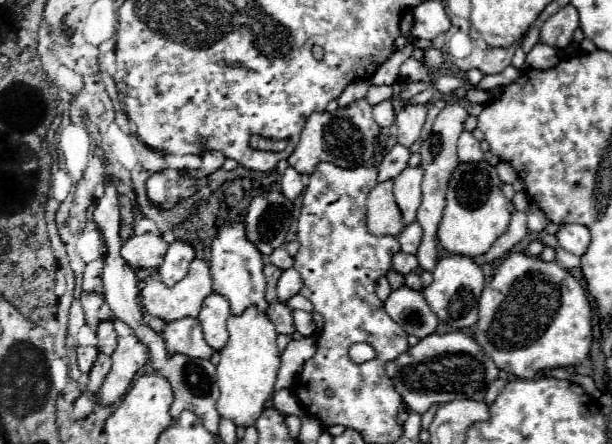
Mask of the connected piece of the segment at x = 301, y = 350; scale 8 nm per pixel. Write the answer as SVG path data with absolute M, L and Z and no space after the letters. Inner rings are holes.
M302 337L298 341L290 341L282 351L282 367L278 371L276 391L292 387L294 379L302 371L302 365L316 353L316 337Z

